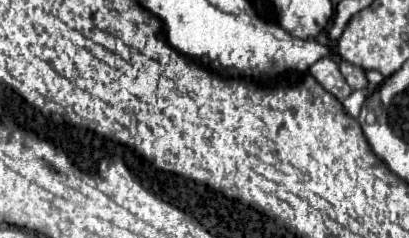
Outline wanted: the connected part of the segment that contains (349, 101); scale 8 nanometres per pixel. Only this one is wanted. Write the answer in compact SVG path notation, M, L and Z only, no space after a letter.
M356 90L356 92L352 92L352 94L342 102L346 114L352 116L352 118L358 118L358 114L360 114L360 106L362 106L362 102L364 102L366 96L368 96L366 90Z

